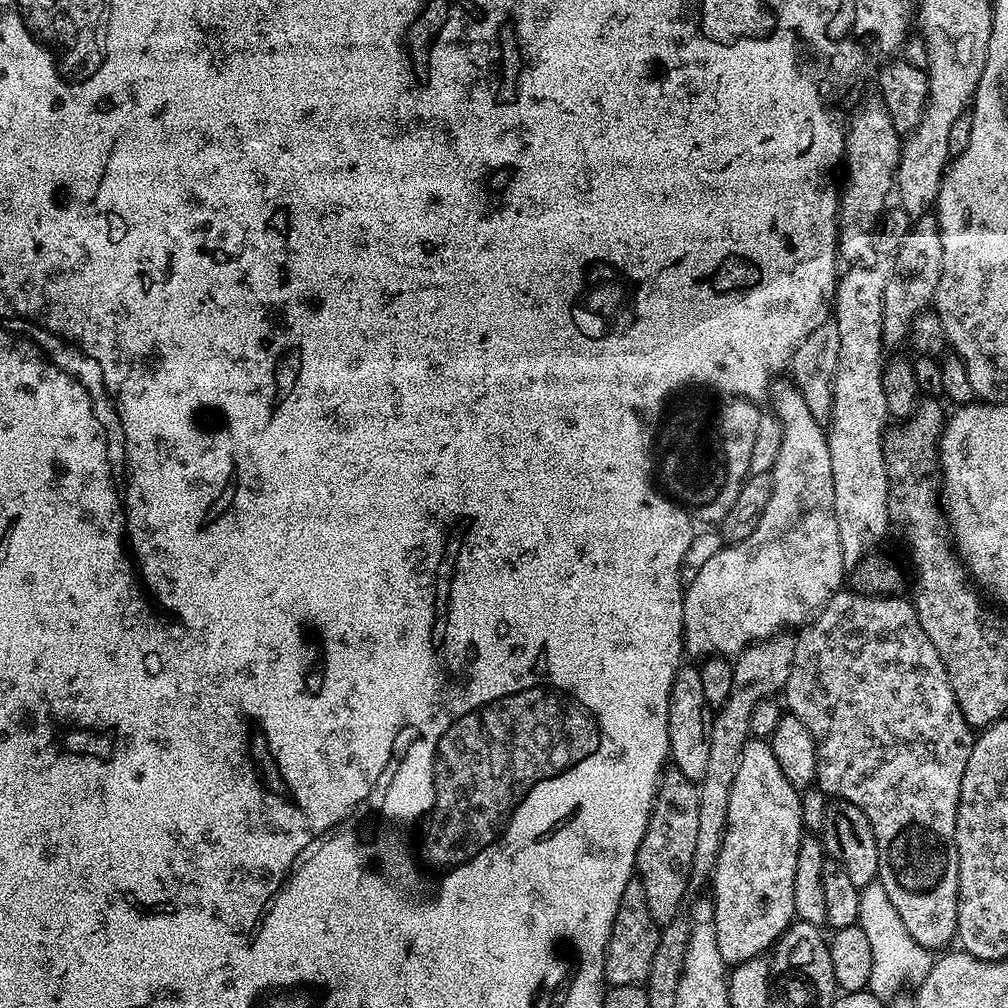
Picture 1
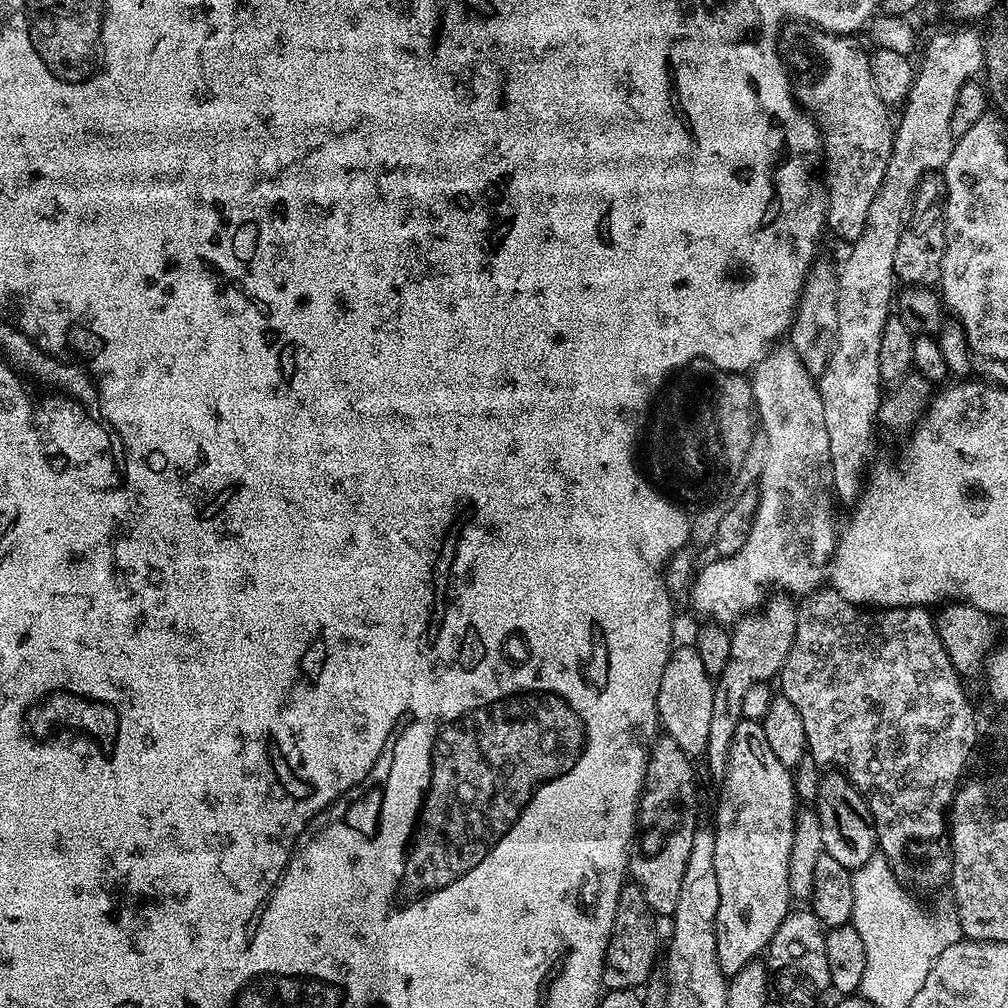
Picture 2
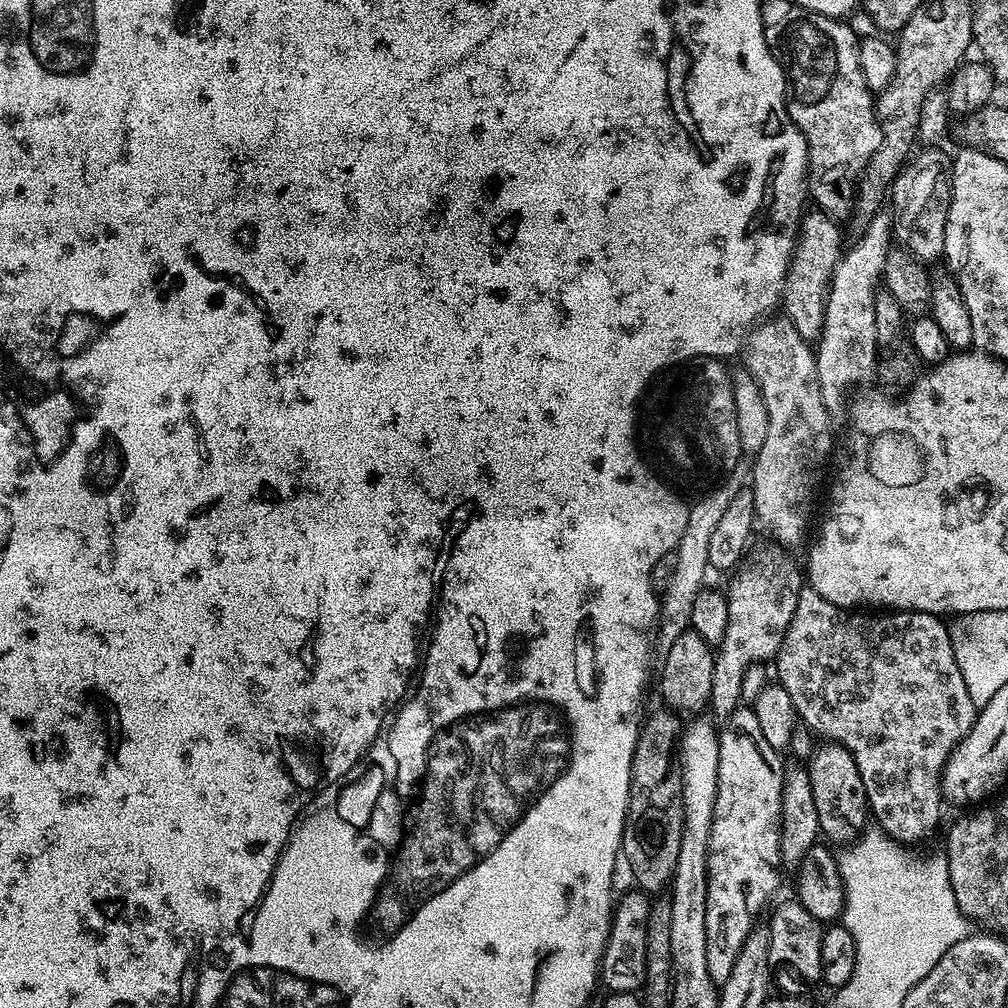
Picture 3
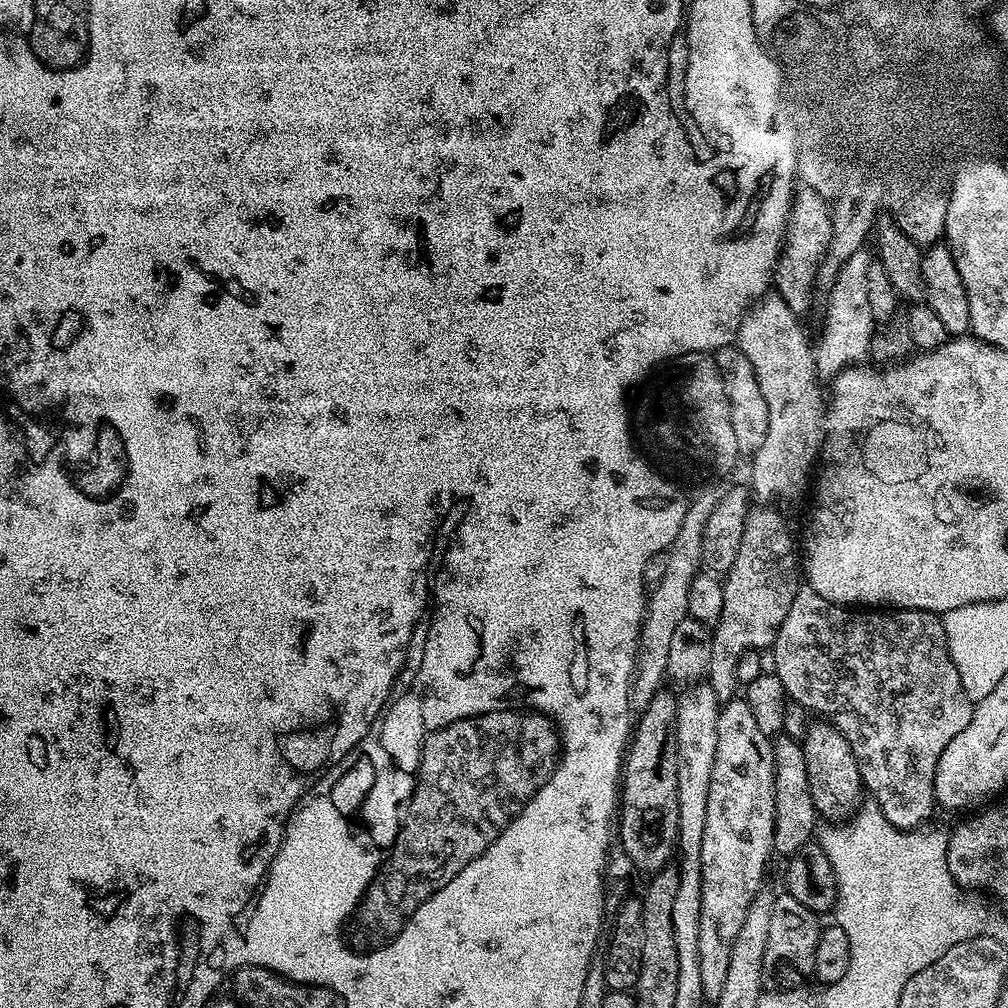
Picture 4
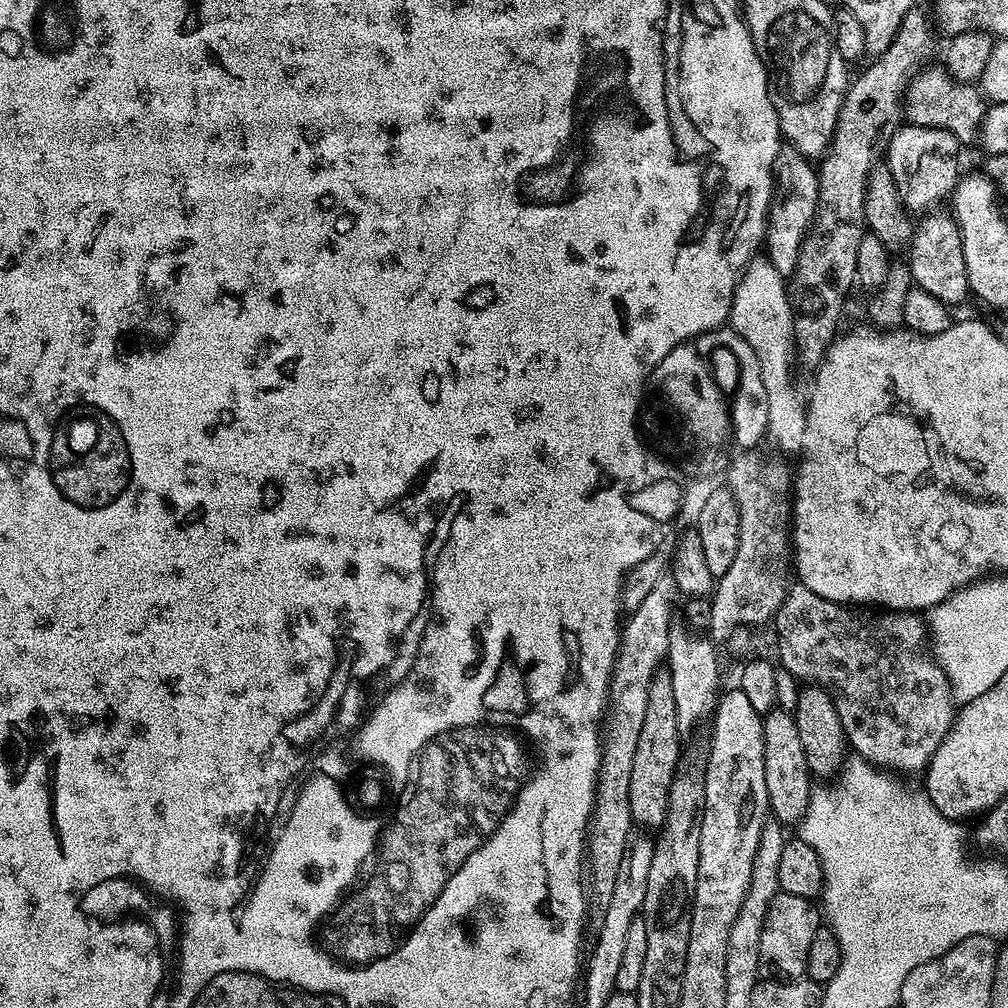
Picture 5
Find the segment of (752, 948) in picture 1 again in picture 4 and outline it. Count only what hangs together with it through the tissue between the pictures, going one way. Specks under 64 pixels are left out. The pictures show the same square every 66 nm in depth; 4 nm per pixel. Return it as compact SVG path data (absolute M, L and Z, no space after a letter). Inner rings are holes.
M733 698L721 707L716 729L718 754L714 754L714 774L710 774L710 794L706 798L706 830L702 830L702 914L698 918L698 971L702 973L702 990L708 1002L715 1002L722 994L734 938L742 930L742 922L746 922L750 902L765 887L764 871L768 859L774 856L774 769L769 759L773 741L758 730L744 698Z

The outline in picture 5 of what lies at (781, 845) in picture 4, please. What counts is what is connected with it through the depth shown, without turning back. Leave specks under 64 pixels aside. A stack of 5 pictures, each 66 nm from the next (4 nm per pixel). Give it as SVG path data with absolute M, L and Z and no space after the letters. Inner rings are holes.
M773 710L763 717L763 721L768 811L771 819L778 821L780 825L796 826L803 820L814 791L814 777L806 766L802 737L798 735L796 720L791 714Z

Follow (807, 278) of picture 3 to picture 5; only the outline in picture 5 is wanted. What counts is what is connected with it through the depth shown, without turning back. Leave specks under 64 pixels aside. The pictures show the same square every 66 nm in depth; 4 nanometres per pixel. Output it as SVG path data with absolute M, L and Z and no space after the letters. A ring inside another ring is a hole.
M791 146L781 147L780 157L776 159L774 196L774 203L768 213L766 259L772 263L774 270L778 270L780 276L788 278L798 266L800 248L815 221L820 197L820 178L817 169L809 157Z

